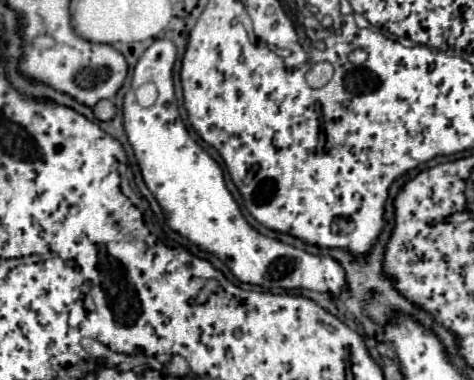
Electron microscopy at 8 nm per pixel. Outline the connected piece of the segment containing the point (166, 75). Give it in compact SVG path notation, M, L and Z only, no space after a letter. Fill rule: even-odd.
M160 37L158 41L154 39L154 43L138 59L130 90L124 97L122 113L124 113L124 131L128 135L129 144L134 149L138 167L142 171L142 179L146 187L152 191L152 195L156 197L158 205L162 207L170 229L180 233L194 245L198 245L202 251L222 259L228 265L228 269L234 273L234 277L242 283L260 285L264 289L310 289L310 291L322 291L322 293L326 291L340 293L346 281L344 281L344 269L338 261L330 257L322 257L322 255L310 255L306 251L284 245L276 239L264 237L246 223L246 219L240 213L240 207L236 205L230 191L226 189L220 165L188 135L180 119L178 103L174 97L174 81L172 81L172 71L176 63L176 47L166 37Z

